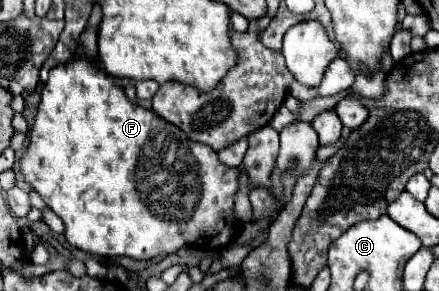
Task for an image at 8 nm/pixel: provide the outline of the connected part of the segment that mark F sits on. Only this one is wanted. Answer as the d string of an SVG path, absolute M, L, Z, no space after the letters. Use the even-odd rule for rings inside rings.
M79 56L67 64L59 64L49 72L49 80L41 90L41 102L39 110L33 122L33 128L29 132L29 146L19 158L21 162L21 174L23 180L45 200L45 204L63 220L65 226L65 238L71 246L93 254L93 256L103 256L103 258L115 258L115 256L129 256L133 260L153 260L157 256L169 256L175 254L183 246L199 246L199 248L211 248L211 250L223 250L229 246L237 230L241 228L239 220L233 214L233 204L235 204L235 194L239 190L239 174L245 172L249 178L249 190L255 186L263 186L269 190L269 172L273 172L273 160L277 160L277 148L279 148L279 132L273 126L265 126L261 130L256 130L248 136L248 150L244 156L243 162L239 168L227 168L219 162L217 154L211 148L205 148L205 144L191 142L185 132L181 132L177 126L167 124L163 118L159 118L155 112L145 110L135 106L133 102L127 100L125 92L121 86L117 86L115 78L105 74L95 62L89 62L87 58ZM177 198L177 204L171 200Z

